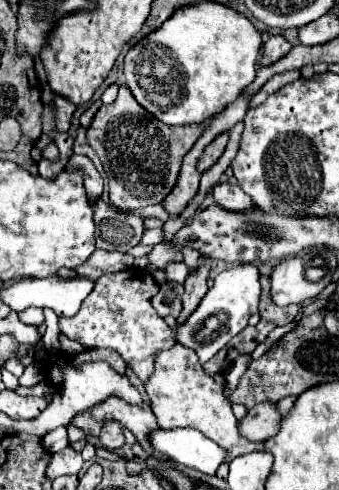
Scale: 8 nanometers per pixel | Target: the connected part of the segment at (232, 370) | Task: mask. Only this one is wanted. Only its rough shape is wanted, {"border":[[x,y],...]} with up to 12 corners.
{"border":[[250,354],[240,355],[224,374],[227,392],[236,388],[249,367]]}

